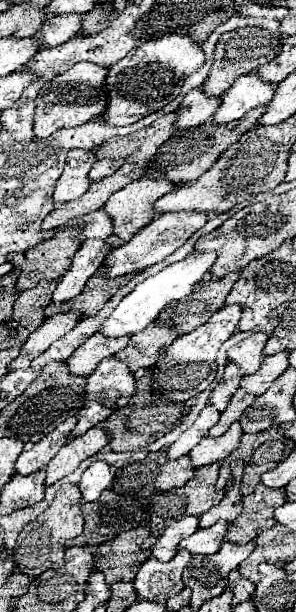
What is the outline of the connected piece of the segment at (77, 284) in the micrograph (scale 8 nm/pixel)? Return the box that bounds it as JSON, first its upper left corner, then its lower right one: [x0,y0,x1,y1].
[52,238,114,302]

